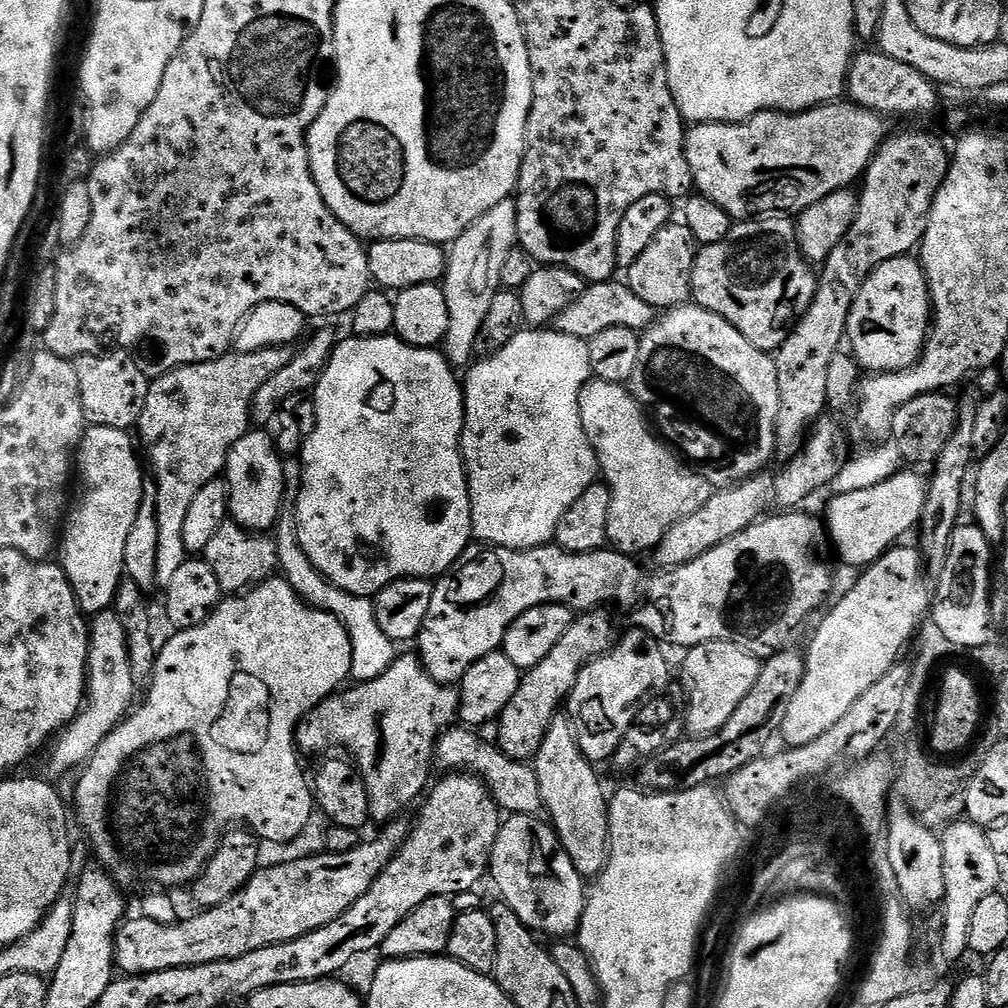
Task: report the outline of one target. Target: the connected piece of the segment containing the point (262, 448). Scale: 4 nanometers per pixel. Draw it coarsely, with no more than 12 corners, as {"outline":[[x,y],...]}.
{"outline":[[250,430],[228,455],[228,514],[275,529],[284,462],[275,439]]}

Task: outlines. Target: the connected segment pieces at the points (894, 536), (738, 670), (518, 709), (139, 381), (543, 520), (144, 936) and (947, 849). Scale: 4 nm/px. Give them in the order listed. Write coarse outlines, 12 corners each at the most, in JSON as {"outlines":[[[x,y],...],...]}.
{"outlines":[[[916,470],[833,495],[826,536],[863,570],[920,523]],[[734,642],[687,649],[686,732],[730,722],[762,660]],[[577,615],[521,675],[498,721],[510,759],[535,757],[578,674],[612,649],[612,624]],[[124,350],[72,361],[85,421],[132,430],[150,376]],[[588,341],[463,377],[472,535],[542,548],[597,483]],[[410,835],[261,867],[189,920],[125,919],[129,976],[233,960],[342,918]],[[951,822],[943,842],[948,964],[967,957],[971,917],[999,889],[987,829]]]}

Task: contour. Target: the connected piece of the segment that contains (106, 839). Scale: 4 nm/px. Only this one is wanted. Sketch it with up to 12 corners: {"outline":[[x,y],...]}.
{"outline":[[285,578],[156,653],[79,773],[121,889],[314,813],[296,727],[352,643]]}

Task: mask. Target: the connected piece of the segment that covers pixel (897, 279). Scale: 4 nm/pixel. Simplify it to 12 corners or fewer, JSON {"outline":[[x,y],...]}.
{"outline":[[915,255],[890,258],[850,306],[868,374],[920,361],[932,299]]}

